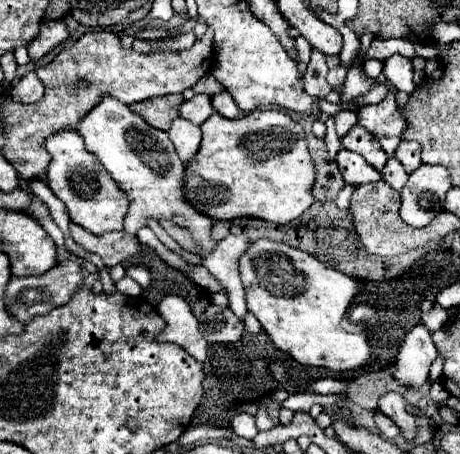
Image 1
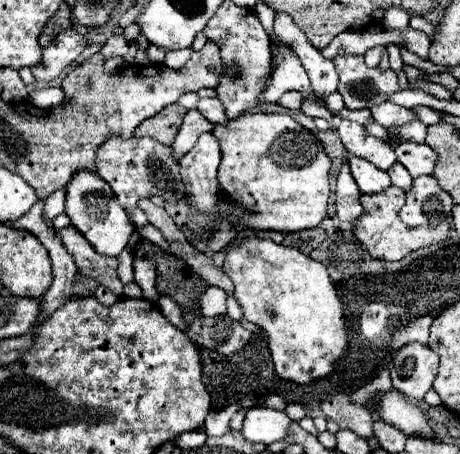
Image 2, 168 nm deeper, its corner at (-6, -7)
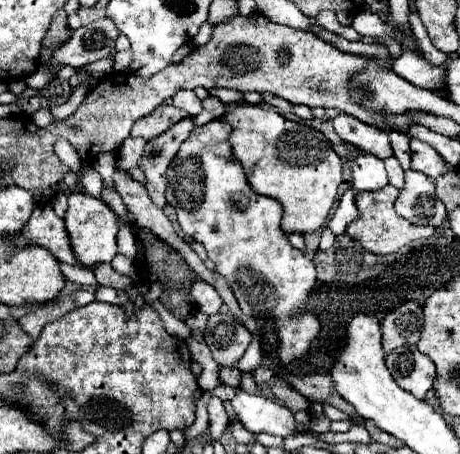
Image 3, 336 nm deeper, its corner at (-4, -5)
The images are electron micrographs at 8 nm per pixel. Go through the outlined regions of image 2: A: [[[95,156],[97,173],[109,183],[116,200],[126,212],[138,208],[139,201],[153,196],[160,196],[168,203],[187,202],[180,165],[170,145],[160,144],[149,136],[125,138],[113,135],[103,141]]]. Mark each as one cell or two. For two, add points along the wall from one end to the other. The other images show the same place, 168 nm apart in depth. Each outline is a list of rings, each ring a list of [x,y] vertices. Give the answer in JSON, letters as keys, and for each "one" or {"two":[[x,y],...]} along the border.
{"A":"one"}

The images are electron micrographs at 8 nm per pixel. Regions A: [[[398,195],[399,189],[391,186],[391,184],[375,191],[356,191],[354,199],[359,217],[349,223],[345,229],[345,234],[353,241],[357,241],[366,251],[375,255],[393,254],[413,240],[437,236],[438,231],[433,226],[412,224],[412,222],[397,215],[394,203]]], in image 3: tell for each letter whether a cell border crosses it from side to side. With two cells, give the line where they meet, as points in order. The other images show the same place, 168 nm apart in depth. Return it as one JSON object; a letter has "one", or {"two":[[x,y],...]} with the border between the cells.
{"A":"one"}

